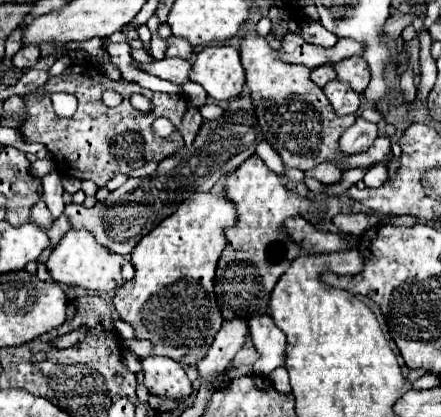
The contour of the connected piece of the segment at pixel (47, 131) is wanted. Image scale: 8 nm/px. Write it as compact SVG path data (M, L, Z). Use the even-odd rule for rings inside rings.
M70 65L64 73L48 79L46 83L48 93L70 93L78 99L78 109L72 117L58 117L52 109L52 101L48 95L44 97L30 97L26 95L26 109L28 119L22 125L20 133L26 143L42 143L48 147L52 161L56 165L56 171L62 177L76 177L76 179L90 179L98 187L106 187L110 179L116 175L128 175L130 171L150 163L150 161L162 161L164 157L172 155L176 149L184 145L184 139L178 131L174 131L170 137L158 137L152 131L152 121L158 117L166 117L172 121L172 125L180 125L188 103L182 95L176 93L152 93L140 85L132 85L124 79L110 81L100 73L96 65ZM114 89L124 99L118 107L110 109L102 103L102 91ZM142 93L144 97L152 99L154 113L140 113L130 105L130 95Z

